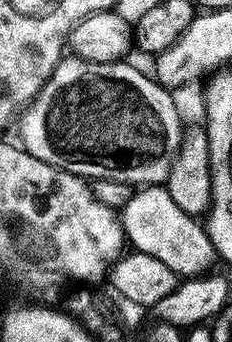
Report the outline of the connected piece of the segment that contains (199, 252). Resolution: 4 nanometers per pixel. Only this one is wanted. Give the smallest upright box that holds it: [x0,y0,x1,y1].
[123,185,215,279]

